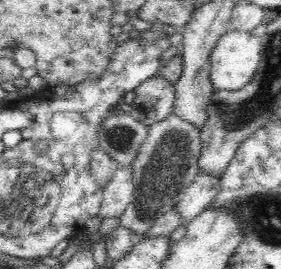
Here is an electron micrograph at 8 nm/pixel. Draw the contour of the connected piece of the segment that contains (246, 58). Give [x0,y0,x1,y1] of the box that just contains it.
[210,30,260,91]

